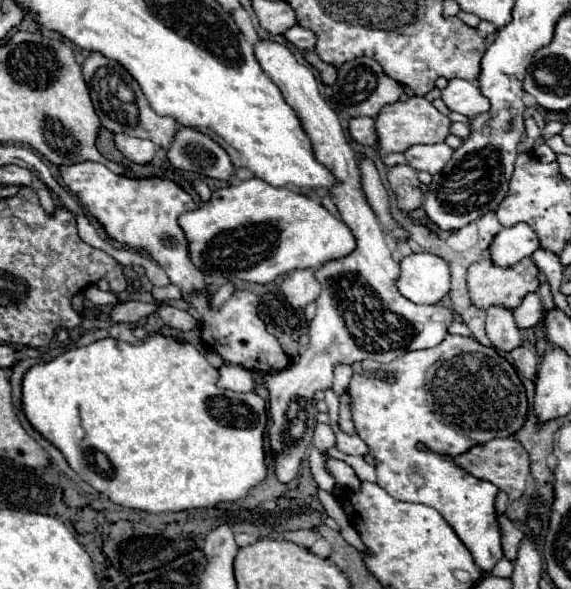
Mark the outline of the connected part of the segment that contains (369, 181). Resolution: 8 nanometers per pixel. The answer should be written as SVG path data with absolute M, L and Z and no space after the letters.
M361 160L359 162L359 168L361 168L361 174L363 174L363 192L365 192L371 208L379 216L383 228L393 238L405 238L405 232L397 226L397 222L389 214L389 198L387 198L387 192L385 192L383 184L381 184L379 172L375 170L373 162L371 160Z

